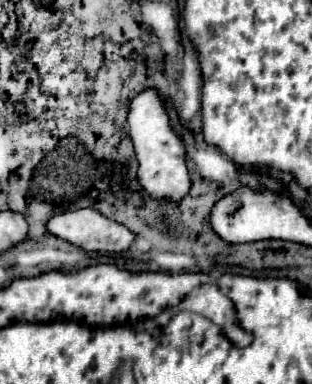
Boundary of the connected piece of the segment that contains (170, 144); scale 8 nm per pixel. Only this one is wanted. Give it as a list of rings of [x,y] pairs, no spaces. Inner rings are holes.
[[[147,88],[141,94],[137,94],[129,108],[129,136],[135,144],[139,170],[137,180],[141,188],[149,194],[151,200],[157,202],[169,202],[169,204],[181,204],[181,200],[189,194],[189,172],[185,162],[185,148],[181,138],[171,130],[169,116],[163,108],[163,100],[155,88]]]

